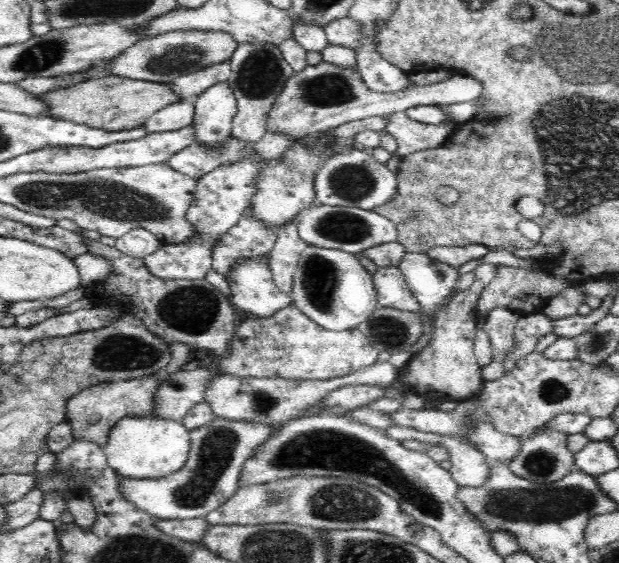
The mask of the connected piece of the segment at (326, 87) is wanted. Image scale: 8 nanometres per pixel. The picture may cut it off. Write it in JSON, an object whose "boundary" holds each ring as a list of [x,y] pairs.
{"boundary":[[[328,61],[308,65],[301,73],[287,80],[283,91],[273,104],[268,117],[268,131],[286,133],[299,140],[303,135],[315,131],[332,131],[338,125],[375,117],[403,112],[409,107],[432,106],[446,103],[467,103],[481,95],[481,82],[473,76],[461,74],[451,76],[447,81],[423,87],[407,88],[381,95],[371,91],[362,80],[357,67],[339,67]]]}

